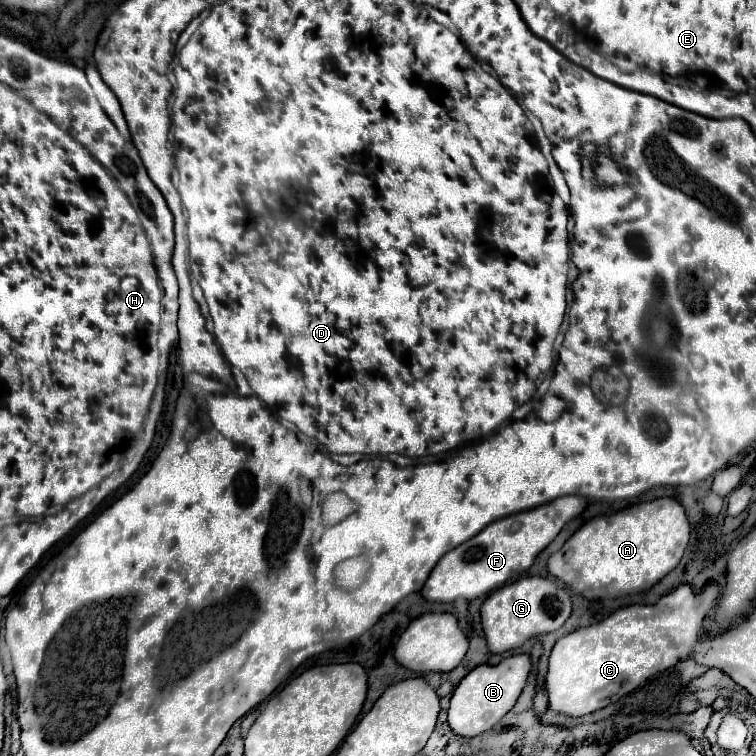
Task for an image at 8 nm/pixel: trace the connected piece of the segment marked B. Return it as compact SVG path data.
M527 653L503 659L499 665L479 665L457 685L449 705L449 727L463 737L475 737L493 729L505 713L517 703L531 671L531 657Z

